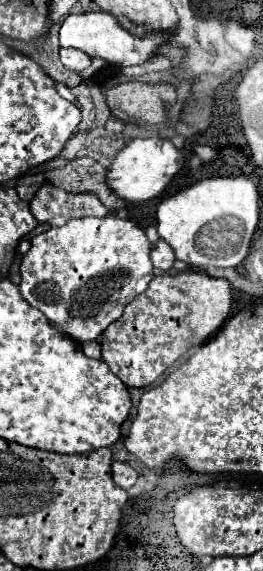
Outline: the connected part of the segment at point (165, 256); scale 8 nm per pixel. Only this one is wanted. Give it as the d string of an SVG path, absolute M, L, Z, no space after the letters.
M158 240L154 246L152 246L152 252L150 252L150 258L152 258L152 264L154 264L154 268L158 268L158 270L162 270L162 272L168 272L168 270L172 270L172 266L174 266L174 260L176 260L176 256L174 256L174 250L164 242L164 240Z

